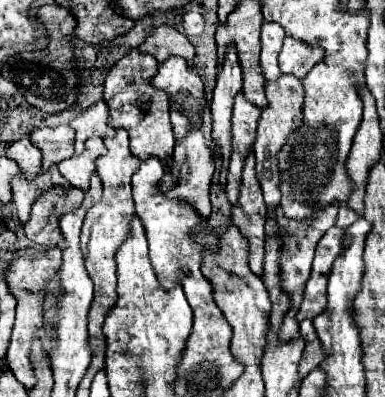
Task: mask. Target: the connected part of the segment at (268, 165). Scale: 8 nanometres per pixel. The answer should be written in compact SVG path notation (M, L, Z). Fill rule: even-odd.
M281 74L277 80L273 82L265 82L265 92L267 92L267 106L261 110L261 118L257 122L257 138L253 144L253 152L257 158L257 180L261 184L265 202L269 208L277 208L279 206L279 168L277 168L277 152L281 150L281 144L285 144L285 140L291 136L293 128L297 128L297 124L301 124L301 100L303 100L303 92L301 92L301 80L293 74Z

